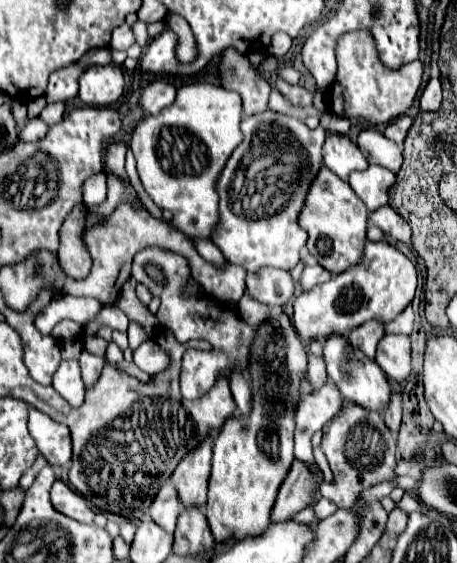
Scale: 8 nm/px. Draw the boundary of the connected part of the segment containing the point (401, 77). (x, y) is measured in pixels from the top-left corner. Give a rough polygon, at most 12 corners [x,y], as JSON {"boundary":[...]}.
{"boundary":[[369,31],[337,39],[339,115],[383,125],[405,113],[423,65],[389,69]]}

